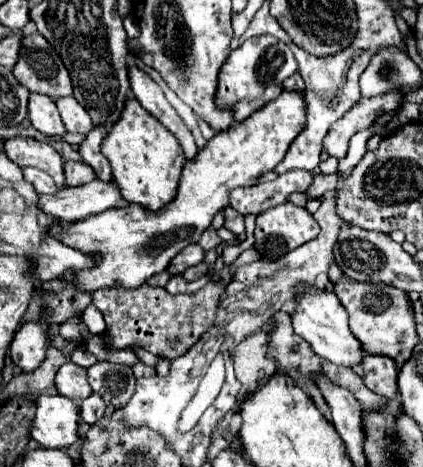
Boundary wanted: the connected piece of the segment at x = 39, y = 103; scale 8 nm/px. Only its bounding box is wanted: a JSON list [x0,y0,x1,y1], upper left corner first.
[29,94,67,136]

